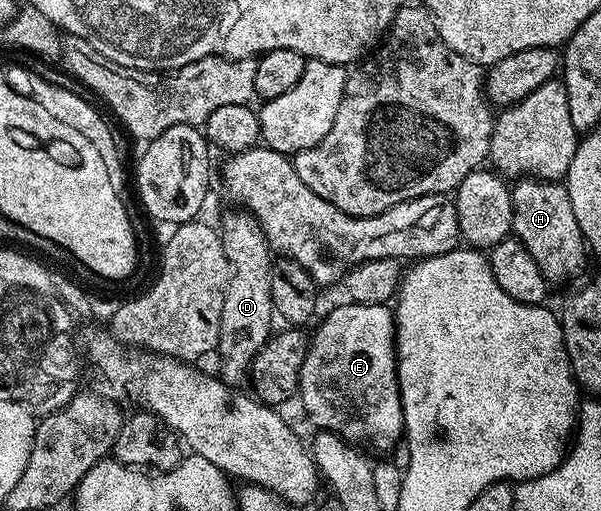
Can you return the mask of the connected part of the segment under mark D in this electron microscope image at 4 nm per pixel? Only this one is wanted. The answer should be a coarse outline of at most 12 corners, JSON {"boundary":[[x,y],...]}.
{"boundary":[[249,211],[220,222],[230,280],[216,355],[242,385],[270,339],[272,252]]}

